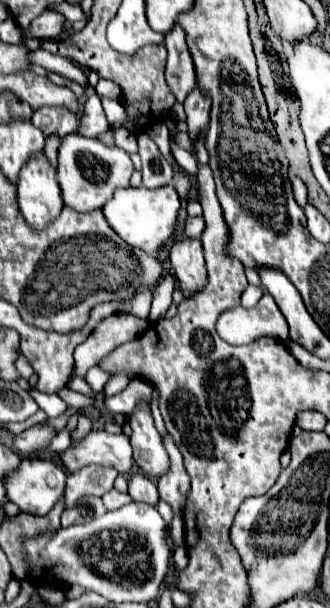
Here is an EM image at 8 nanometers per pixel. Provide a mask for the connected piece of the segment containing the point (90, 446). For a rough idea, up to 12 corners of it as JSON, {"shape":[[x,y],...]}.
{"shape":[[90,431],[62,453],[68,473],[90,463],[130,475],[130,437]]}

